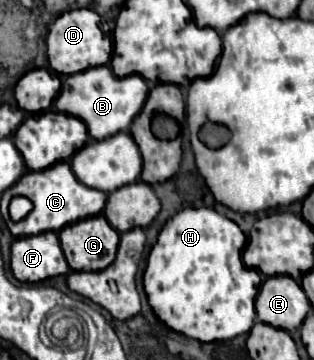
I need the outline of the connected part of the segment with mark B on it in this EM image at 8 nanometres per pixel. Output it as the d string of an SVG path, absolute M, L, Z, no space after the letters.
M100 65L86 69L82 73L68 75L62 83L60 95L56 99L56 109L74 117L80 117L92 139L102 141L104 137L110 137L112 133L128 131L136 113L144 107L144 101L148 97L148 83L140 75L130 75L130 77L116 77L110 67Z

